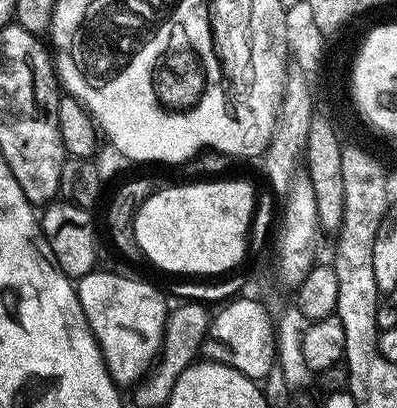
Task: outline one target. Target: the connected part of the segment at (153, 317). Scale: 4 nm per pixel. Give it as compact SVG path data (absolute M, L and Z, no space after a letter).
M101 271L88 272L76 281L79 306L83 306L83 314L95 334L113 380L119 386L133 386L149 371L159 355L167 307L155 285L133 276Z

